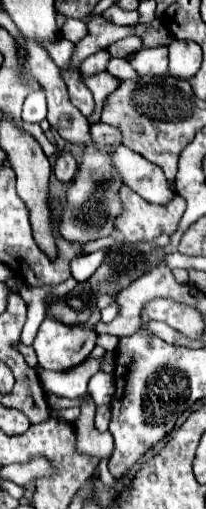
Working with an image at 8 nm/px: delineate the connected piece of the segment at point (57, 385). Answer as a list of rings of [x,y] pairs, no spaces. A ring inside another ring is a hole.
[[[108,351],[104,357],[98,357],[98,359],[88,357],[84,363],[68,371],[46,371],[42,367],[36,367],[36,369],[44,391],[66,399],[78,399],[86,393],[86,385],[90,377],[100,371],[102,363],[114,363],[114,361],[116,361],[116,353]]]

